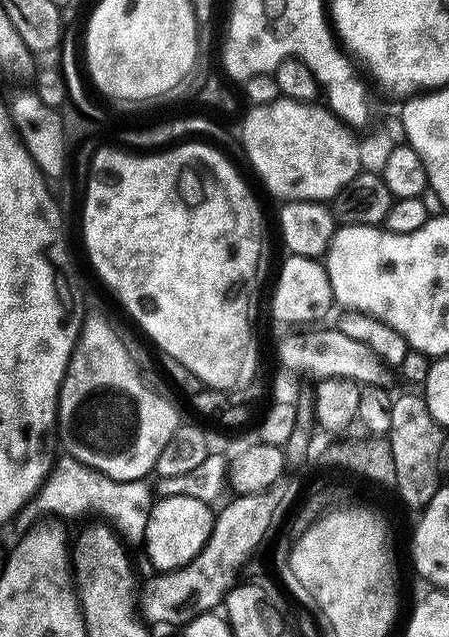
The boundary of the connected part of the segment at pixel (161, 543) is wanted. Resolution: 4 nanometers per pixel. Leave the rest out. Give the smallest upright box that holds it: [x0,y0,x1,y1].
[143,496,215,572]

